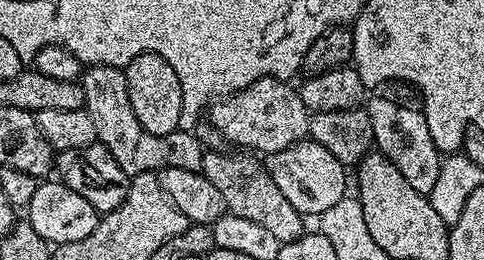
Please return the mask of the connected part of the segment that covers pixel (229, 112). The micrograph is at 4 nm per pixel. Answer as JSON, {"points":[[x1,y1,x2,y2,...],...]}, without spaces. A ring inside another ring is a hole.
{"points":[[272,76,261,78,234,96,225,96,210,105,210,127,224,141,236,140,238,147,255,154,270,154,292,148,294,144,308,139,311,122,305,102,301,102,298,91,286,80]]}

